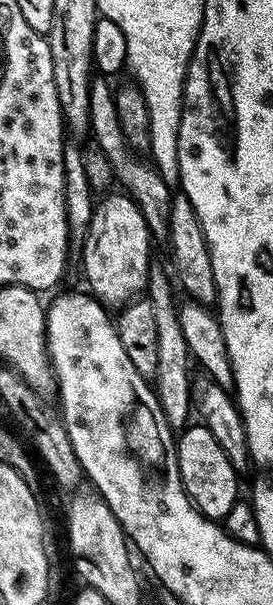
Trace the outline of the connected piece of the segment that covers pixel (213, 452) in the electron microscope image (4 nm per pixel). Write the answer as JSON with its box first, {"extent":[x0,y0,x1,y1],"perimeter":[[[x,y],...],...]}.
{"extent":[176,424,239,520],"perimeter":[[[204,424],[186,425],[176,439],[177,463],[181,473],[181,483],[185,486],[189,498],[201,513],[214,520],[224,520],[227,512],[231,512],[231,504],[239,501],[237,494],[238,471],[234,470],[231,460],[219,448],[215,436]]]}

